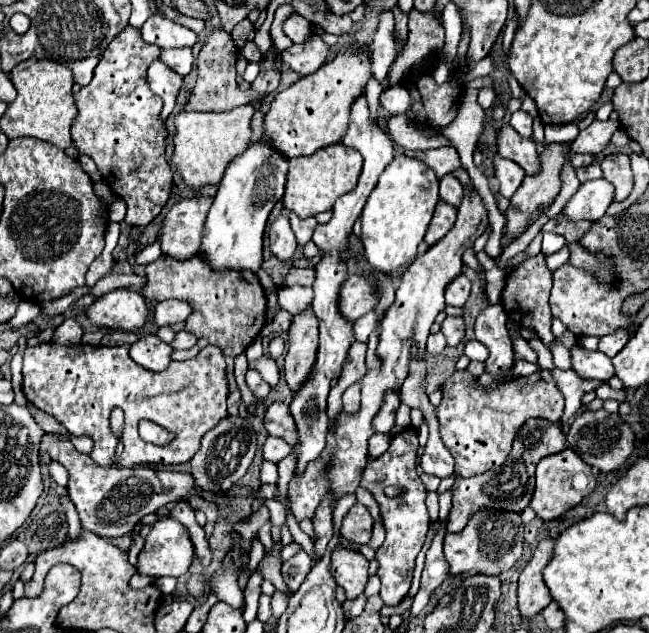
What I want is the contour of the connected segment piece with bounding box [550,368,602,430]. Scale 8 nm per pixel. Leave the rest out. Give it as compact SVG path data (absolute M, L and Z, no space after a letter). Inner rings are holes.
M550 370L552 372L552 378L556 380L556 386L560 388L560 392L564 394L566 398L566 406L564 406L564 416L562 416L562 422L564 422L564 430L572 424L572 418L576 416L576 410L580 408L580 398L584 392L592 392L598 388L598 380L586 380L586 378L580 378L574 370Z

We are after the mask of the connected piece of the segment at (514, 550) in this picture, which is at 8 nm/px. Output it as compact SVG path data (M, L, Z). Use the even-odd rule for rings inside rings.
M480 508L468 518L468 524L462 532L444 538L444 556L450 564L450 574L478 572L486 576L500 576L508 572L522 556L522 540L524 524L520 520L520 512Z

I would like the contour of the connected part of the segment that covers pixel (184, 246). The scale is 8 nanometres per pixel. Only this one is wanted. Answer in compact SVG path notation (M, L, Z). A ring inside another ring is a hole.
M186 198L168 212L160 232L164 254L182 260L200 250L210 204L212 198Z

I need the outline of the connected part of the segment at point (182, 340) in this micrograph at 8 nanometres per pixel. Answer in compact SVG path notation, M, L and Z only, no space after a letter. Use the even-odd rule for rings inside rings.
M182 330L182 332L178 332L178 334L176 334L176 338L172 340L172 344L170 344L170 346L172 346L172 348L176 348L176 350L188 350L188 348L192 348L192 346L196 344L196 340L198 340L196 336L190 336L188 332L184 332L184 330Z

